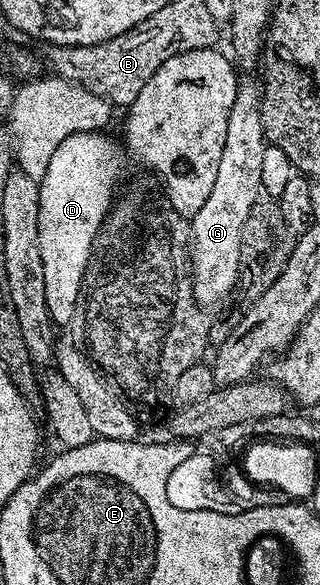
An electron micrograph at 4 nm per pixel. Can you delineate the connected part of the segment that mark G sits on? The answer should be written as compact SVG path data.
M247 81L240 85L229 112L229 128L225 128L225 148L221 148L221 164L213 192L197 212L190 215L191 276L195 299L204 308L230 295L236 289L241 273L236 267L236 254L241 248L241 228L249 212L261 198L261 159L268 143L263 133L263 107L258 85Z

